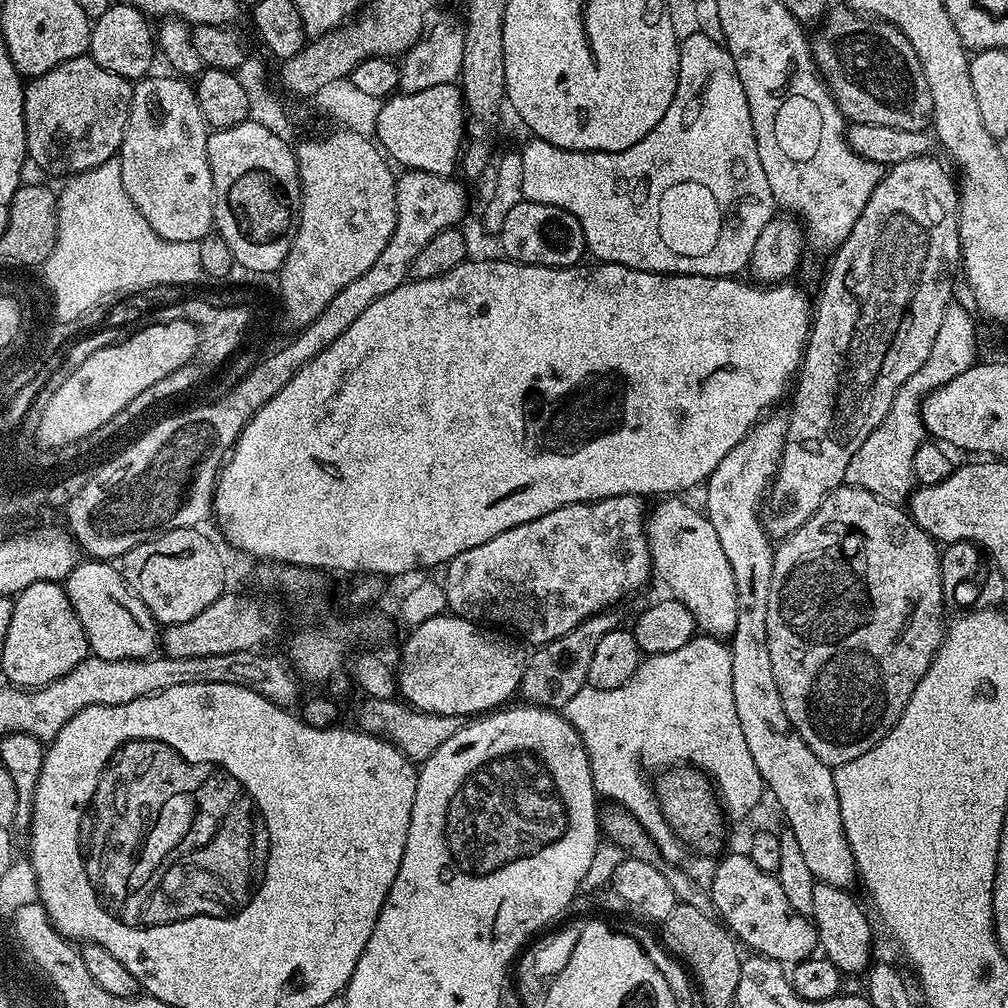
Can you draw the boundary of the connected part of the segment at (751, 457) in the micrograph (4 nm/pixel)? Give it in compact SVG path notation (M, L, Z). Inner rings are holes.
M769 415L759 420L751 430L714 466L708 475L704 492L703 511L708 517L710 526L718 533L718 542L722 542L722 550L730 561L730 570L734 570L734 586L738 590L738 619L734 621L734 630L730 637L730 682L734 682L734 710L738 710L738 726L742 726L742 735L746 738L746 747L754 757L754 766L758 766L758 774L764 780L765 789L776 799L778 807L784 811L787 827L798 838L798 847L802 850L806 866L810 866L810 874L816 881L830 886L851 889L857 883L856 863L850 844L846 842L846 834L842 826L842 812L838 810L838 794L832 777L833 769L824 764L802 742L802 738L792 728L790 718L786 718L786 710L782 710L782 694L778 694L778 682L774 682L774 670L770 663L770 642L766 642L766 606L770 606L770 574L774 570L772 554L773 541L764 528L762 505L769 495L776 472L784 457L786 434L788 433L788 416Z

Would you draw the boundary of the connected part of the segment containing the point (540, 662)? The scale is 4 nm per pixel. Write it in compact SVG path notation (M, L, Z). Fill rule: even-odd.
M605 610L597 612L595 616L586 618L570 634L562 634L562 638L554 638L554 642L539 645L536 652L531 657L527 657L524 666L524 676L520 679L519 695L527 703L536 704L540 708L554 708L562 710L588 684L588 675L590 674L590 662L594 658L594 649L598 642L610 630L621 627L625 622L624 616L620 610Z

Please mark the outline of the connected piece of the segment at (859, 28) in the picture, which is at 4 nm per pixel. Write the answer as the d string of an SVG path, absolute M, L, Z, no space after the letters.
M841 6L827 13L819 21L818 27L815 29L816 37L811 37L812 59L815 60L817 68L820 70L820 77L824 79L824 83L828 85L832 92L832 99L836 101L836 105L840 107L840 113L844 115L853 124L877 124L878 126L898 126L898 130L918 130L925 131L932 122L932 99L930 98L930 86L926 86L926 74L922 74L922 66L918 62L918 56L914 54L914 48L910 46L910 42L902 33L892 24L886 24L883 20L862 16L858 12L853 12L847 6Z

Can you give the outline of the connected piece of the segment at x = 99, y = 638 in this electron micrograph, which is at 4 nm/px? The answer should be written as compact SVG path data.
M95 558L81 559L80 563L76 565L75 570L68 575L66 587L68 589L70 602L78 614L78 622L82 622L82 630L86 630L86 638L88 639L88 647L91 655L97 656L98 658L106 658L107 660L146 660L157 651L158 645L162 640L161 629L158 627L155 618L150 614L150 610L146 610L146 606L142 602L142 598L138 598L138 594L134 594L132 587L124 581L123 571L121 571L115 563L105 562Z

